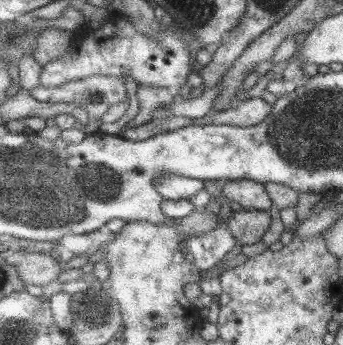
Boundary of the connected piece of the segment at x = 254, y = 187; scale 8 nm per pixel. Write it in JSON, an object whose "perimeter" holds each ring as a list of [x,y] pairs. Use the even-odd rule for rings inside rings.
{"perimeter":[[[251,179],[228,180],[222,188],[229,201],[236,201],[245,210],[268,210],[273,205],[265,184]]]}

